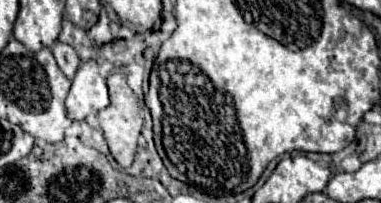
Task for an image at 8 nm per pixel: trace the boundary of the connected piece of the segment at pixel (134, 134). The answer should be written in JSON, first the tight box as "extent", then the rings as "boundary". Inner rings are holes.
{"extent":[98,70,142,168],"boundary":[[[114,70],[108,74],[108,90],[110,90],[110,104],[98,112],[100,128],[104,132],[104,138],[108,142],[108,148],[110,148],[110,154],[114,156],[114,160],[122,168],[128,168],[134,160],[136,142],[140,136],[140,124],[142,124],[142,118],[138,114],[138,98],[126,84],[126,74],[122,70]]]}

